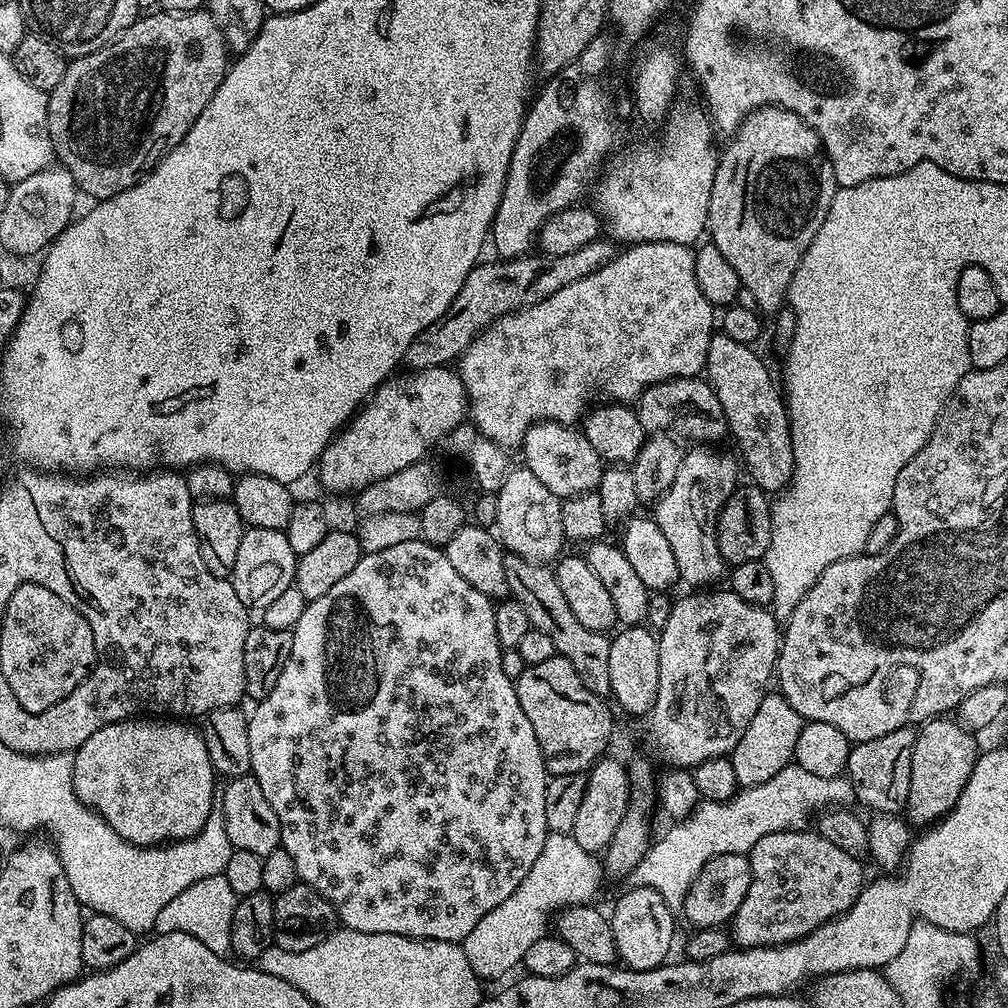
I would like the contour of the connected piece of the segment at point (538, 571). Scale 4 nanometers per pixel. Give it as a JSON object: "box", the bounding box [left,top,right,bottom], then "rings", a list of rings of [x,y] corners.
{"box":[504,554,610,690],"rings":[[[511,554],[505,555],[504,569],[511,599],[517,600],[522,610],[526,610],[526,618],[530,618],[533,628],[554,638],[557,656],[568,659],[586,687],[593,690],[610,689],[610,643],[601,633],[586,630],[586,626],[578,622],[578,617],[570,610],[558,586],[555,571],[548,564],[536,564],[533,560]]]}

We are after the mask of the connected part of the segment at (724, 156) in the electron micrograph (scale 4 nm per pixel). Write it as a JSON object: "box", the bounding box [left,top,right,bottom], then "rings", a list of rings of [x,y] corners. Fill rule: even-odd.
{"box":[707,106,838,314],"rings":[[[765,106],[756,108],[747,116],[740,127],[736,129],[734,138],[725,146],[724,152],[719,153],[718,163],[716,165],[716,173],[714,174],[714,186],[710,194],[710,210],[708,211],[707,235],[710,242],[714,246],[718,246],[718,250],[722,250],[722,258],[726,258],[726,262],[730,262],[730,266],[734,266],[734,274],[738,274],[740,279],[740,287],[743,291],[752,295],[752,303],[761,313],[775,314],[780,311],[785,303],[788,295],[788,287],[794,278],[794,270],[798,270],[798,262],[802,262],[802,258],[806,254],[806,250],[810,246],[810,242],[814,242],[814,234],[818,234],[818,230],[822,226],[822,222],[826,222],[826,214],[830,210],[830,202],[836,197],[838,185],[834,178],[834,170],[832,164],[828,161],[828,156],[824,152],[822,142],[818,138],[818,134],[806,122],[802,122],[802,118],[798,118],[796,114],[786,110],[785,108],[773,108]]]}

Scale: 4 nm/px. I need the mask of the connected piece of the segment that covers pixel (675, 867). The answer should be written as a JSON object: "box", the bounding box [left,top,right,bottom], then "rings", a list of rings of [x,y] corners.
{"box":[634,762,855,910],"rings":[[[794,762],[790,763],[778,770],[774,778],[766,778],[766,782],[758,786],[737,791],[730,800],[705,800],[697,804],[685,820],[673,823],[672,829],[661,840],[653,839],[649,843],[634,873],[635,887],[656,888],[673,910],[683,909],[688,887],[704,869],[706,862],[722,854],[747,854],[751,852],[754,842],[758,842],[758,838],[766,838],[766,834],[771,832],[803,829],[804,819],[808,815],[811,817],[817,810],[829,806],[851,805],[855,798],[847,775],[827,780],[818,778],[818,774],[809,774]]]}

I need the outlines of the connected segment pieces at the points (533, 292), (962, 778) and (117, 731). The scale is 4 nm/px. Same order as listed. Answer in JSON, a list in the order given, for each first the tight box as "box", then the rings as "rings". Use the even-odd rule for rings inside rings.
[{"box":[403,238,618,370],"rings":[[[597,238],[582,246],[582,250],[574,250],[574,254],[529,254],[517,256],[514,260],[501,259],[496,262],[500,264],[477,263],[470,270],[466,282],[462,282],[462,290],[458,290],[458,298],[450,302],[446,314],[442,314],[438,322],[426,326],[426,330],[422,330],[422,334],[418,334],[414,342],[410,342],[403,363],[415,370],[442,368],[459,361],[463,352],[491,324],[501,320],[506,314],[529,308],[550,298],[550,294],[556,294],[558,290],[562,290],[562,286],[570,286],[570,282],[578,282],[578,278],[586,278],[586,274],[594,274],[594,270],[606,266],[606,262],[617,255],[618,248],[613,241]]]},{"box":[906,718,977,826],"rings":[[[952,718],[926,720],[919,725],[914,742],[914,754],[910,758],[910,794],[906,819],[909,825],[931,826],[945,816],[958,802],[962,790],[976,765],[977,737],[963,724]]]},{"box":[72,718,218,846],"rings":[[[133,718],[131,720],[119,720],[113,724],[102,726],[82,746],[76,749],[72,756],[72,785],[87,808],[94,808],[96,812],[121,836],[128,844],[139,844],[141,846],[163,846],[173,840],[188,840],[191,836],[197,836],[206,824],[206,818],[214,811],[214,801],[218,796],[218,773],[212,768],[210,754],[206,750],[206,742],[199,731],[191,728],[191,723],[181,722],[176,718]]]}]

